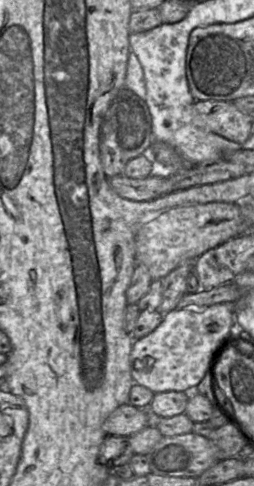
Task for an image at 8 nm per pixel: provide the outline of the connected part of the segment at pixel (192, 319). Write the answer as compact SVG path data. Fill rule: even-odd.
M234 302L170 311L163 315L155 330L133 341L129 358L131 378L134 384L144 386L154 394L194 392L216 353L236 333Z

